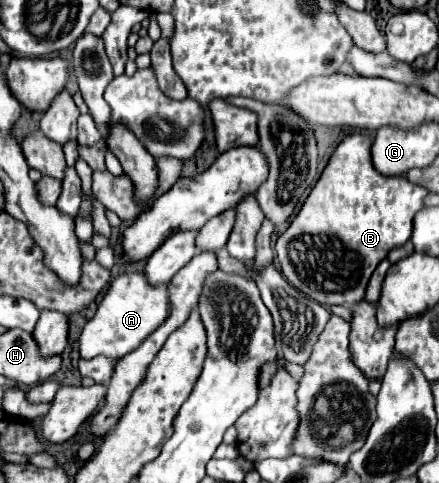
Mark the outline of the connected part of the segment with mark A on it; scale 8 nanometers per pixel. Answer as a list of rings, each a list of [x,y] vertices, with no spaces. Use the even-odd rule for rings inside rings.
[[[124,272],[110,282],[108,292],[98,304],[96,314],[86,322],[80,334],[80,356],[92,360],[96,356],[108,356],[118,360],[134,348],[138,348],[160,324],[170,316],[168,284],[150,284],[144,272]]]

